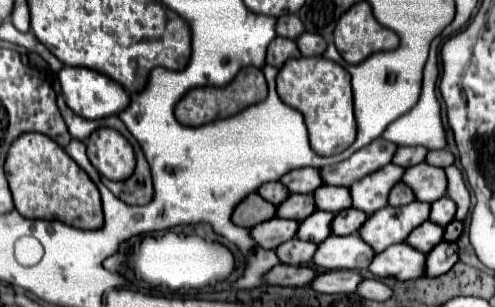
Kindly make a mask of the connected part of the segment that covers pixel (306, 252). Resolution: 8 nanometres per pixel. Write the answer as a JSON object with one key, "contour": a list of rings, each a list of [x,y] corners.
{"contour":[[[291,239],[291,241],[285,241],[283,245],[279,245],[275,249],[275,253],[277,253],[281,263],[287,263],[287,265],[305,265],[305,263],[311,263],[311,257],[313,257],[315,249],[317,249],[315,243]]]}

